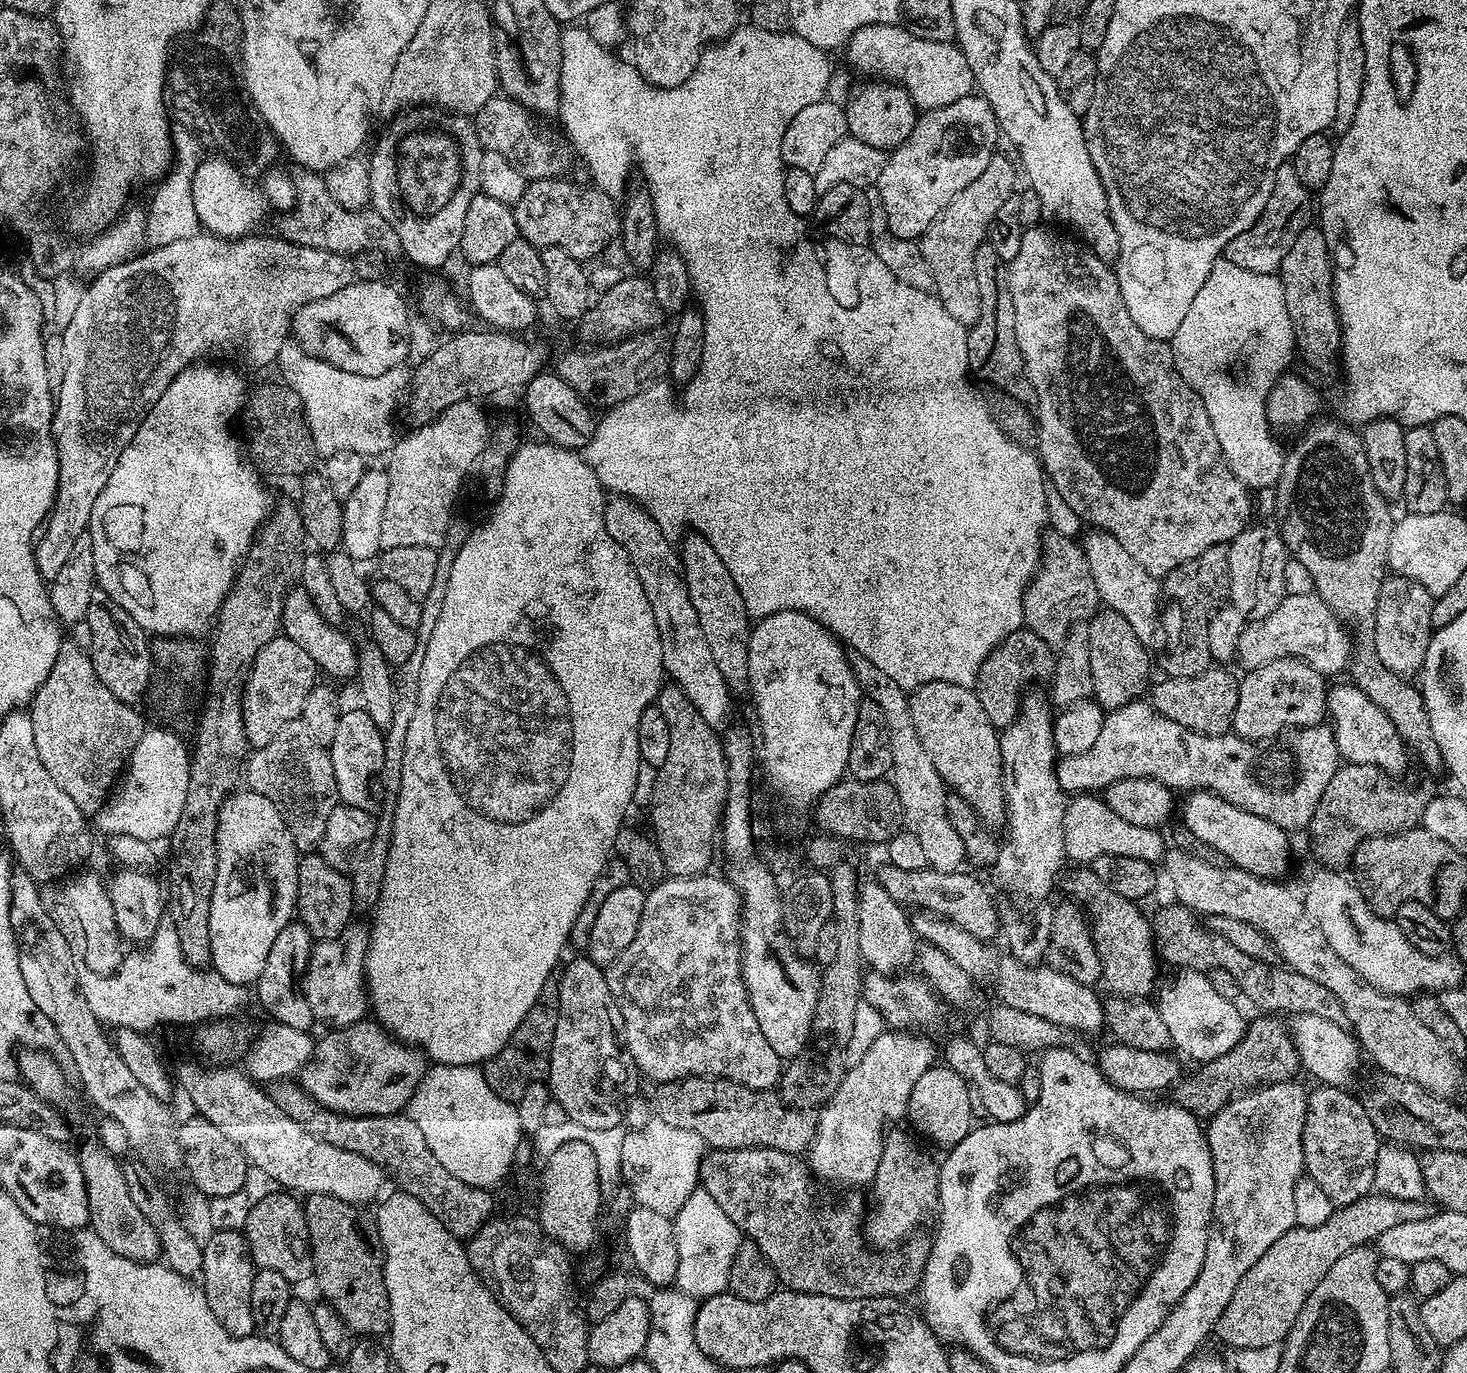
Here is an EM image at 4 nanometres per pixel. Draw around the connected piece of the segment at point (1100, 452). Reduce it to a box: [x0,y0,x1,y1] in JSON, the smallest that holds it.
[1006,226,1253,578]

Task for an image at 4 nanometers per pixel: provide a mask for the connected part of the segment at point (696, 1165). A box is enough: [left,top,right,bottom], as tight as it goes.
[621,1118,706,1218]

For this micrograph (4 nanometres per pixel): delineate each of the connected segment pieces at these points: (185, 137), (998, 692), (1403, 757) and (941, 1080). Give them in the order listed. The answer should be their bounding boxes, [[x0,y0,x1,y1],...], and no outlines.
[[144,126,202,248],[974,626,1055,726],[1326,683,1409,778],[907,1064,974,1148]]

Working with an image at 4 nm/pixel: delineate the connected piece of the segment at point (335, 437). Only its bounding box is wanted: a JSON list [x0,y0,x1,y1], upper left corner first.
[275,338,410,458]

